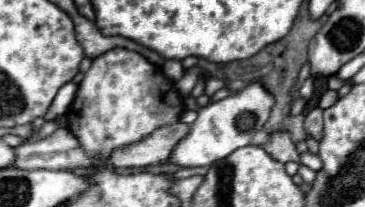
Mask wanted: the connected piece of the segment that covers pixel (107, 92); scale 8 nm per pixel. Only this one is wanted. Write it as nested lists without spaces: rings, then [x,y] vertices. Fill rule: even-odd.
[[[114,48],[92,60],[70,110],[70,132],[80,140],[86,154],[108,156],[112,150],[138,142],[144,134],[160,126],[178,122],[184,108],[174,84],[170,86],[158,66],[152,66],[138,52]]]

